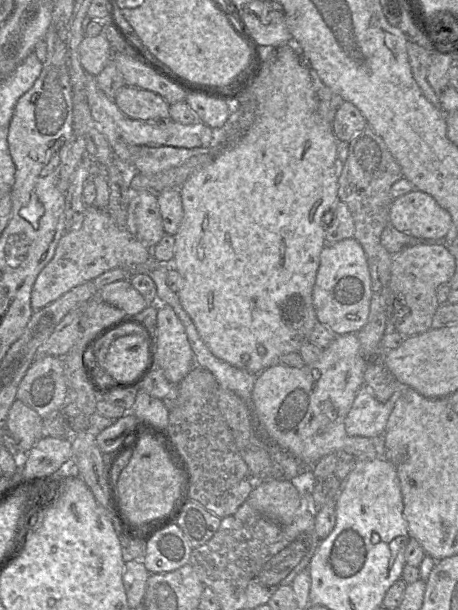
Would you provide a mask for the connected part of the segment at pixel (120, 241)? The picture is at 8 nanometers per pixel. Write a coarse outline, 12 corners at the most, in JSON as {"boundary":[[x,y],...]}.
{"boundary":[[89,206],[61,237],[31,292],[37,311],[151,250]]}

